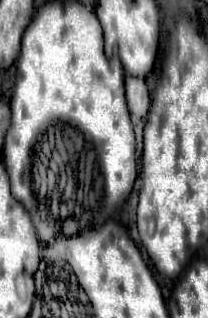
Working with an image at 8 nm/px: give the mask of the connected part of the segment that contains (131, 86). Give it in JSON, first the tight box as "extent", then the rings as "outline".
{"extent":[125,74,151,120],"outline":[[[127,74],[125,76],[125,90],[127,90],[127,104],[129,104],[129,112],[131,112],[133,120],[145,118],[149,104],[151,104],[151,96],[149,96],[145,80]]]}

